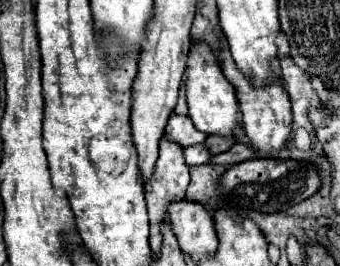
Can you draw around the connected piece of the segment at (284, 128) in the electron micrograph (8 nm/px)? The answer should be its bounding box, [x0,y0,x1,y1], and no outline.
[219,33,291,155]

